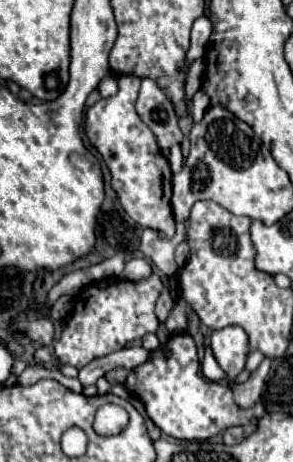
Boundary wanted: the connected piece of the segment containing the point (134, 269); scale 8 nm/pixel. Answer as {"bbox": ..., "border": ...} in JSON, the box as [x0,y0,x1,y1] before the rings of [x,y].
{"bbox":[121,259,151,281],"border":[[[129,259],[125,263],[125,269],[123,269],[121,277],[127,279],[127,281],[141,281],[141,279],[147,279],[151,274],[151,264],[147,263],[145,259]]]}

